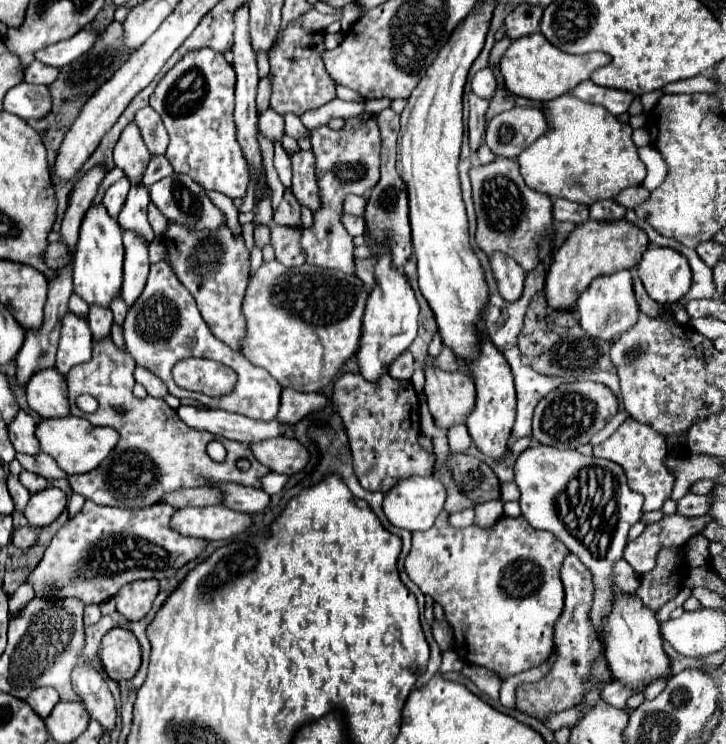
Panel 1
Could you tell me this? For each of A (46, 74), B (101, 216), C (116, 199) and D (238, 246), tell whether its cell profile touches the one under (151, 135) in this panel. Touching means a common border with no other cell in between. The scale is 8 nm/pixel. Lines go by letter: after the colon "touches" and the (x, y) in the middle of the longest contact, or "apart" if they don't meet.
A: apart
B: apart
C: apart
D: apart

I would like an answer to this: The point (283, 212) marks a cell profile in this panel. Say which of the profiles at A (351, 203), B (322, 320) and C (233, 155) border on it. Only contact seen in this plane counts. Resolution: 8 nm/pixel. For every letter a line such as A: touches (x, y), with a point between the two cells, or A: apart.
A: apart
B: apart
C: apart

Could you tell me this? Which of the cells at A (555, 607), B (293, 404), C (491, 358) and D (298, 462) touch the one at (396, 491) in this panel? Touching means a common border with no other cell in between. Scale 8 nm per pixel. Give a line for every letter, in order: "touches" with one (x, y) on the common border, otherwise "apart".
A: touches (431, 526)
B: apart
C: apart
D: apart

